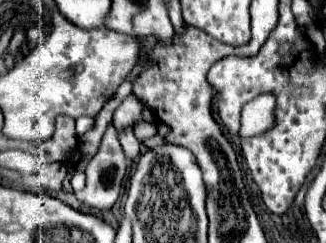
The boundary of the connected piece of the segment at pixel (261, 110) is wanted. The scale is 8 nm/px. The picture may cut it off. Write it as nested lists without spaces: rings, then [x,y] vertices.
[[[261,93],[255,99],[247,101],[241,109],[239,137],[253,137],[267,131],[273,125],[273,109],[275,109],[273,93]]]

